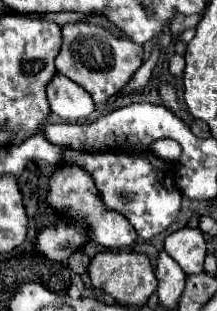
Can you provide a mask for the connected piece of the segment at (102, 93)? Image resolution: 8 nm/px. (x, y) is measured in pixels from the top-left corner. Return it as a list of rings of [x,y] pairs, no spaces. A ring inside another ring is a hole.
[[[66,24],[62,26],[62,50],[56,56],[56,70],[66,78],[80,84],[90,92],[94,102],[106,102],[108,98],[122,92],[132,80],[134,72],[142,66],[142,46],[118,38],[112,32],[94,24]]]

